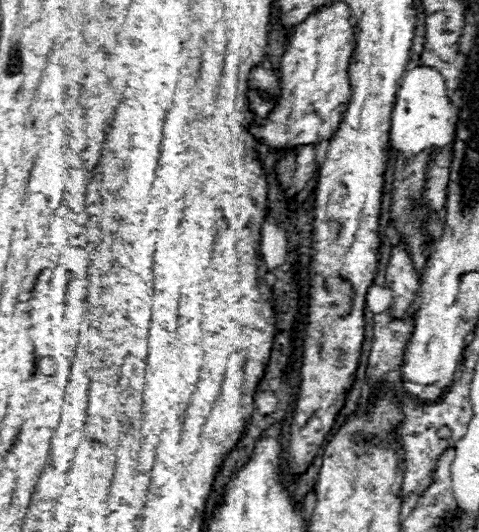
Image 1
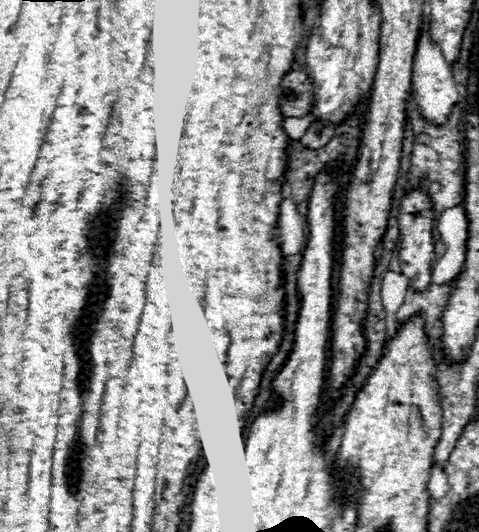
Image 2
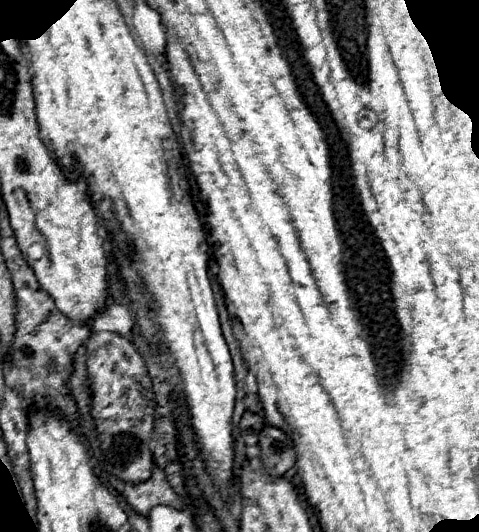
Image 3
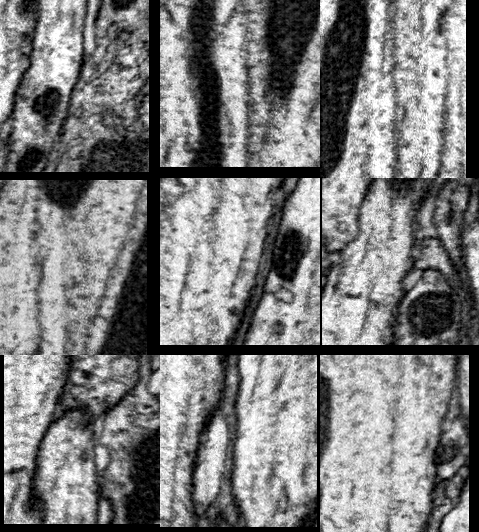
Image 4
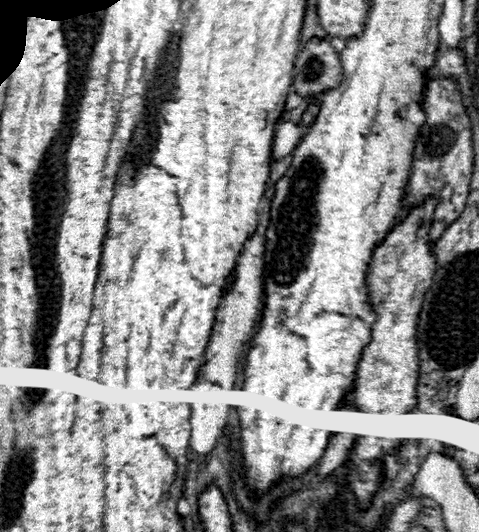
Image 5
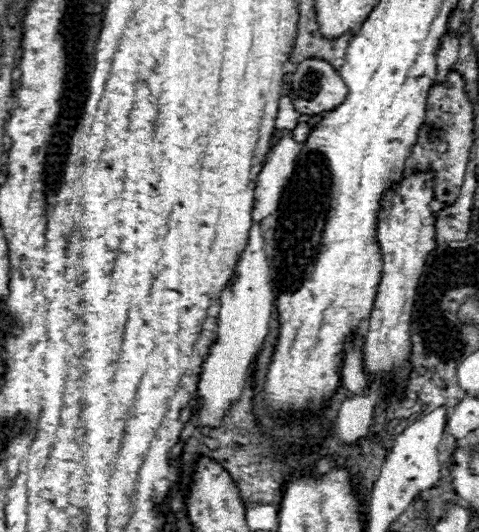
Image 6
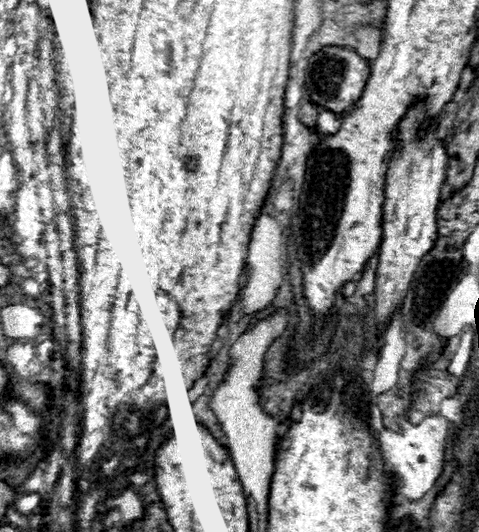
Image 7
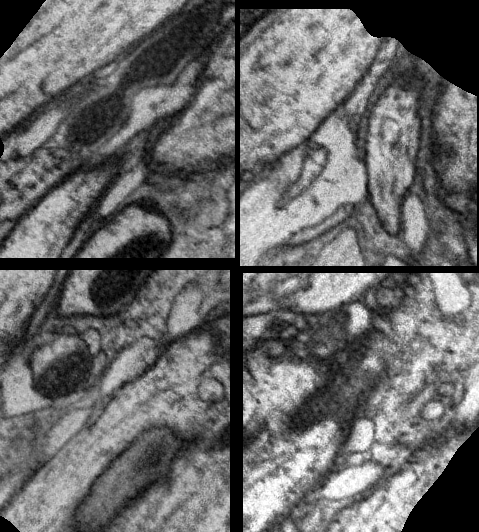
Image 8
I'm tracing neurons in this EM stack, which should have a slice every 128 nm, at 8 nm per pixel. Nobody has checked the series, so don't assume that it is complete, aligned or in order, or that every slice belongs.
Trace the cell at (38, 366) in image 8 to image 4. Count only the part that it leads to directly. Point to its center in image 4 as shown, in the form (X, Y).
(456, 447)

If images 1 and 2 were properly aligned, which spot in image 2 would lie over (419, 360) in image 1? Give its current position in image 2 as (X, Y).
(436, 358)

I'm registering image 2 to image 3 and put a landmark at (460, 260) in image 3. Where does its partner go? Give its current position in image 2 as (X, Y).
(14, 176)

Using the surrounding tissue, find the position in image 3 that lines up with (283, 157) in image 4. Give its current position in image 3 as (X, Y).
(317, 143)

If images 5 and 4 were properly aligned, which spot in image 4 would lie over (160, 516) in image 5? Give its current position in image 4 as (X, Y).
(161, 516)

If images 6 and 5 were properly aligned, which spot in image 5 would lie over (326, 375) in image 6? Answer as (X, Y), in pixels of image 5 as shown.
(321, 368)

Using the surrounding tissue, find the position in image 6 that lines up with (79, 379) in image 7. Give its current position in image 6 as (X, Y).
(84, 380)

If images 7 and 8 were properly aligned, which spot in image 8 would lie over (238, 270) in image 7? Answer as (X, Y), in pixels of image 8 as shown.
(258, 279)

